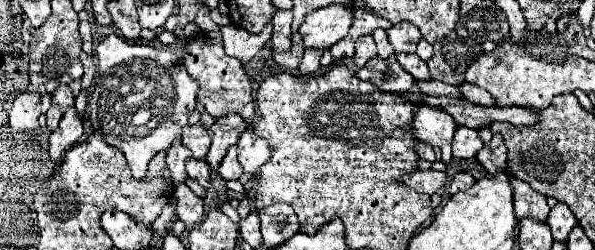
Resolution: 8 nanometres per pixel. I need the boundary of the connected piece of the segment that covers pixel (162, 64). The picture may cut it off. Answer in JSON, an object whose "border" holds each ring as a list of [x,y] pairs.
{"border":[[[108,35],[98,43],[96,55],[98,73],[88,97],[88,119],[112,147],[118,147],[126,155],[132,175],[142,179],[150,159],[160,151],[168,151],[180,139],[188,115],[196,107],[198,83],[186,73],[182,59],[168,47],[158,49]]]}

